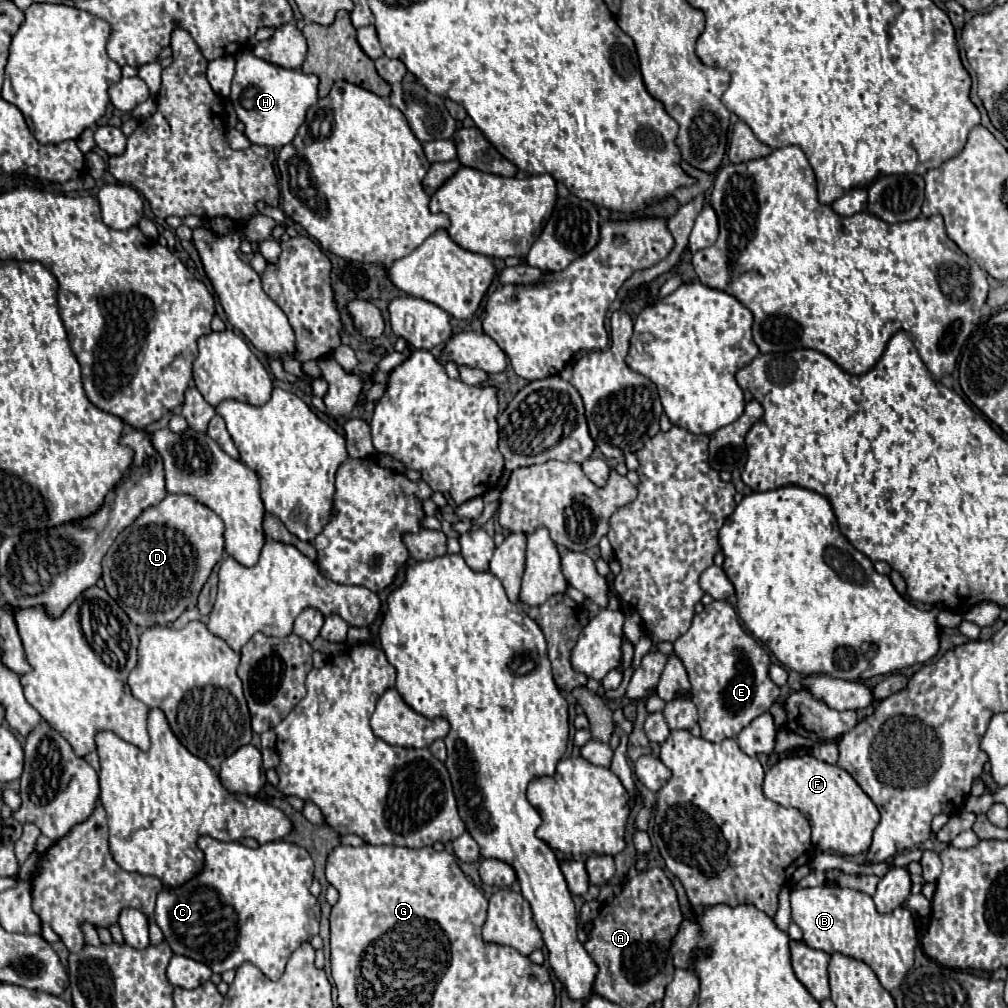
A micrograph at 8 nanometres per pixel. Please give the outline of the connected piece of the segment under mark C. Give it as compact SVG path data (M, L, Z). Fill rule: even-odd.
M200 836L198 846L202 848L202 852L204 852L204 856L206 856L204 870L202 870L196 878L192 878L190 882L186 882L182 888L178 888L178 890L166 890L166 888L164 888L164 890L158 894L158 902L156 902L156 912L154 912L154 916L156 916L158 926L160 926L162 932L164 932L164 940L170 944L170 948L172 948L174 954L182 954L182 956L188 956L188 958L192 958L192 960L198 960L198 962L210 966L212 972L222 974L222 972L226 972L226 970L238 968L238 966L244 964L244 962L252 962L252 964L258 966L270 980L278 980L278 978L282 976L284 966L286 966L288 958L292 956L292 952L294 952L300 944L310 942L312 936L318 934L318 926L320 926L320 904L318 904L318 900L316 900L316 898L310 894L310 890L308 890L310 884L312 884L312 872L314 872L314 862L312 862L310 854L308 854L302 846L292 844L292 842L282 842L282 840L278 840L278 842L268 842L268 844L258 846L258 848L248 848L248 846L240 844L240 842L222 842L222 840L210 838L210 836Z

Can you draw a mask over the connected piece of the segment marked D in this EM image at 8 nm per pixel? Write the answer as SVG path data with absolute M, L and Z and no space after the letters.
M168 494L158 506L144 510L140 518L114 540L102 562L102 580L106 584L106 592L118 602L118 606L130 616L130 620L136 626L140 628L168 626L182 612L196 606L198 594L216 562L222 558L222 552L224 552L222 520L210 508L196 502L196 498L192 496Z

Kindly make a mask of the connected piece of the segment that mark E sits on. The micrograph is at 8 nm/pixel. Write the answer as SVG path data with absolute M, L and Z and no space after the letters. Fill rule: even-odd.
M714 600L712 604L704 606L704 610L694 616L688 632L674 642L674 652L682 660L688 680L692 684L692 702L698 708L698 716L700 716L698 724L702 728L702 738L710 742L736 738L740 730L746 728L754 718L768 712L768 708L780 696L780 688L768 678L770 656L766 654L762 644L758 644L754 636L740 626L734 608L726 600Z

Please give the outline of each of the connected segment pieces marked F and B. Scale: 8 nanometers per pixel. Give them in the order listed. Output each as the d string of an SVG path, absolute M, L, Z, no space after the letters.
M810 754L790 756L766 772L764 794L784 808L800 810L800 814L808 818L812 826L812 842L818 850L862 854L870 848L872 832L880 820L880 814L874 802L846 770L820 762Z
M838 886L794 890L790 894L790 904L792 920L800 926L804 942L810 948L818 948L826 954L840 952L866 962L888 992L898 988L912 968L918 932L915 918L906 906L898 906L890 914L878 914L868 894Z

